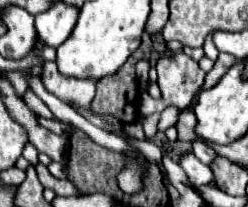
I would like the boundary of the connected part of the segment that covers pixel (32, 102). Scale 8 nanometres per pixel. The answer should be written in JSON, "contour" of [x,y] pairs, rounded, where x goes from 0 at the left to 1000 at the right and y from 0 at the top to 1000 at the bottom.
{"contour":[[[109,440],[101,449],[101,498],[113,517],[125,517],[157,565],[190,565],[190,575],[206,575],[214,565],[214,546],[198,527],[190,527],[190,507],[133,449],[133,440]]]}

